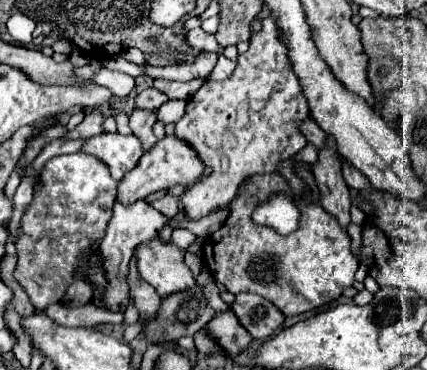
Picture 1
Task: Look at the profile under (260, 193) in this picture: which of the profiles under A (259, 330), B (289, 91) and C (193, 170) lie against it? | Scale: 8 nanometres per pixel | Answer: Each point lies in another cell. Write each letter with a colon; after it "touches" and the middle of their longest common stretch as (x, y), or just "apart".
A: touches (264, 298)
B: touches (260, 173)
C: apart

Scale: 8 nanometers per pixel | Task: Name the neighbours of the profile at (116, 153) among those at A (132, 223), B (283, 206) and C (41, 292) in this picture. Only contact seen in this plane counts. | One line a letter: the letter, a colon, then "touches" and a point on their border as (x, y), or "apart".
A: apart
B: apart
C: touches (102, 162)

